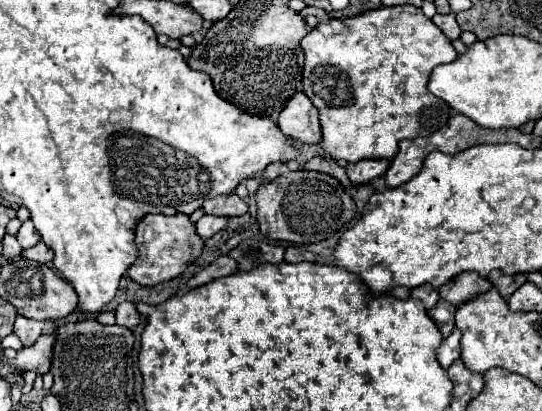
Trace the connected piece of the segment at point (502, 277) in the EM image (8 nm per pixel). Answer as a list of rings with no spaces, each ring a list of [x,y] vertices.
[[[492,270],[488,278],[498,288],[502,298],[510,298],[510,294],[516,292],[526,282],[526,274],[500,274],[500,270]]]

